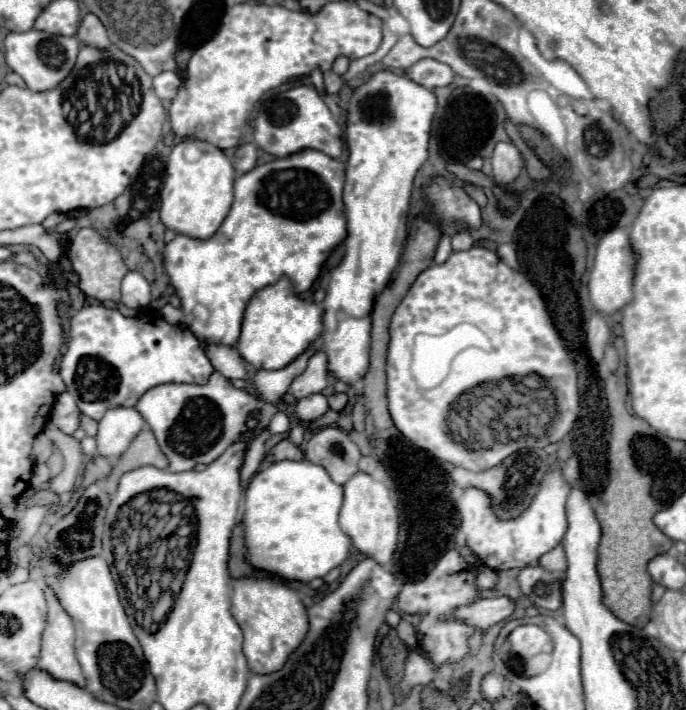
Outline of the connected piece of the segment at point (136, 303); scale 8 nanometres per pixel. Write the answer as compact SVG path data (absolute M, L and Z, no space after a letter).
M128 272L122 280L120 302L128 308L144 308L150 304L150 284L138 272Z

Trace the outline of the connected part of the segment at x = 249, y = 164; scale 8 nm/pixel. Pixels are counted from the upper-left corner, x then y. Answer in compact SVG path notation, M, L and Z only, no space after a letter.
M242 144L234 154L234 170L236 174L244 174L256 166L256 146L254 144Z

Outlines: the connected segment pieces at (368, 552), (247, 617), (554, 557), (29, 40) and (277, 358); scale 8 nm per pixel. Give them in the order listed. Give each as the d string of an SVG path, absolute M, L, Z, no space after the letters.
M364 472L354 474L344 484L344 504L340 510L340 528L350 536L352 546L360 554L380 562L380 566L386 566L398 542L398 508L386 484L382 484L380 480Z
M240 578L234 582L234 594L232 594L232 616L240 630L244 632L244 644L242 652L248 660L248 668L254 674L272 674L272 670L280 670L284 662L288 660L288 654L300 646L304 640L304 634L308 632L308 612L298 596L296 590L292 590L288 584L272 580L272 578Z
M556 546L554 550L550 550L548 554L544 554L538 560L538 566L566 566L566 556L564 556L564 548Z
M28 30L28 32L10 32L4 40L6 46L6 62L8 66L20 74L26 82L26 86L32 92L46 92L54 90L68 74L72 72L72 66L76 64L76 54L80 50L78 40L72 36L56 36L40 30Z
M280 278L250 298L236 350L258 370L280 370L296 360L322 334L322 312L322 306L316 302L298 298L288 278Z

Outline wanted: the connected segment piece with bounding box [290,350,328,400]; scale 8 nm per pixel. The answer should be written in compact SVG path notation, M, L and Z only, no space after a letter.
M316 350L312 358L308 358L306 370L292 382L290 394L294 398L304 398L316 392L322 392L328 384L328 368L326 368L326 354L322 350Z

